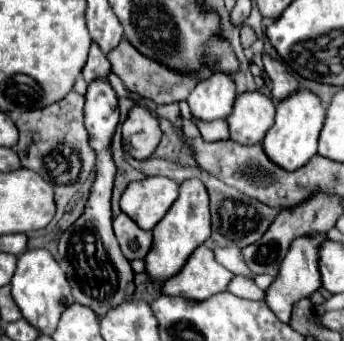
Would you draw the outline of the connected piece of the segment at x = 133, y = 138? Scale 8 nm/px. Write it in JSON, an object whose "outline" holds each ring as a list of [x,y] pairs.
{"outline":[[[132,106],[126,122],[122,124],[124,150],[136,160],[146,160],[154,154],[160,136],[162,132],[158,128],[158,120],[146,108]]]}

